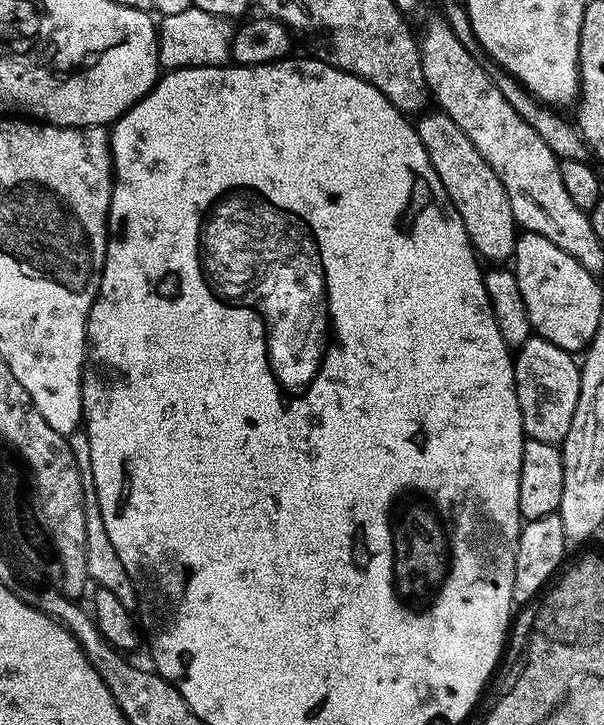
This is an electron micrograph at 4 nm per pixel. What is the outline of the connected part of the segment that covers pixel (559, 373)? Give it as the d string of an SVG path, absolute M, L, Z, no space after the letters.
M533 334L515 353L514 378L525 437L563 445L566 434L570 434L570 422L574 422L574 406L578 406L580 364L577 357Z

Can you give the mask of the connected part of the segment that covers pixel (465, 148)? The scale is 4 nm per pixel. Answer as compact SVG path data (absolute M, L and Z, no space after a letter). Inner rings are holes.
M425 111L415 121L414 127L430 158L430 166L434 166L450 202L462 218L462 226L466 226L466 234L477 257L484 262L511 261L516 250L518 225L510 210L510 198L498 174L490 170L486 158L474 150L474 142L470 142L470 138L458 130L458 126L445 112Z

